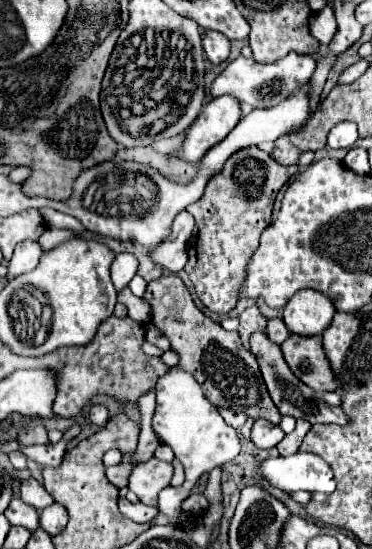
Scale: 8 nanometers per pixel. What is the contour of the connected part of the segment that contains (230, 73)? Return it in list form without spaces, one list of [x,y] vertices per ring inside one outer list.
[[[289,52],[285,58],[273,62],[273,64],[259,64],[253,58],[245,58],[239,56],[233,62],[229,62],[225,66],[225,70],[213,80],[211,84],[211,98],[217,98],[225,92],[237,96],[241,102],[247,102],[255,108],[269,108],[273,104],[279,104],[281,100],[285,100],[285,96],[289,96],[289,92],[293,92],[293,88],[297,84],[305,84],[305,80],[309,80],[315,72],[315,58],[313,56],[301,56],[297,52]]]

